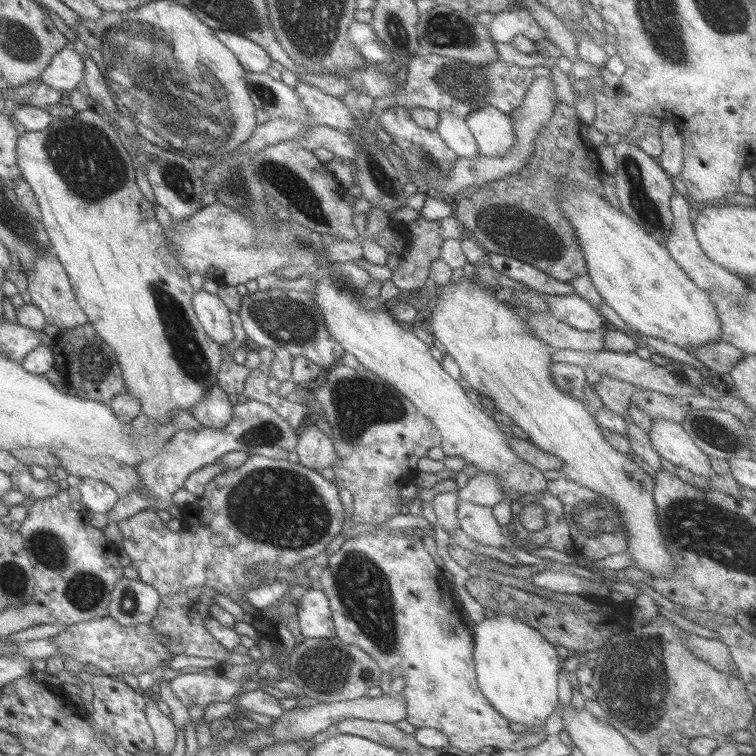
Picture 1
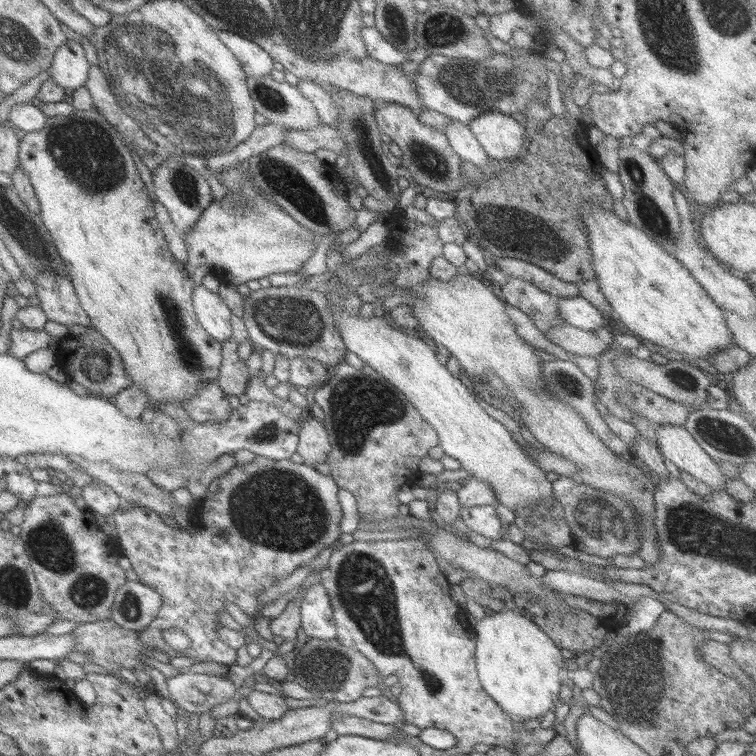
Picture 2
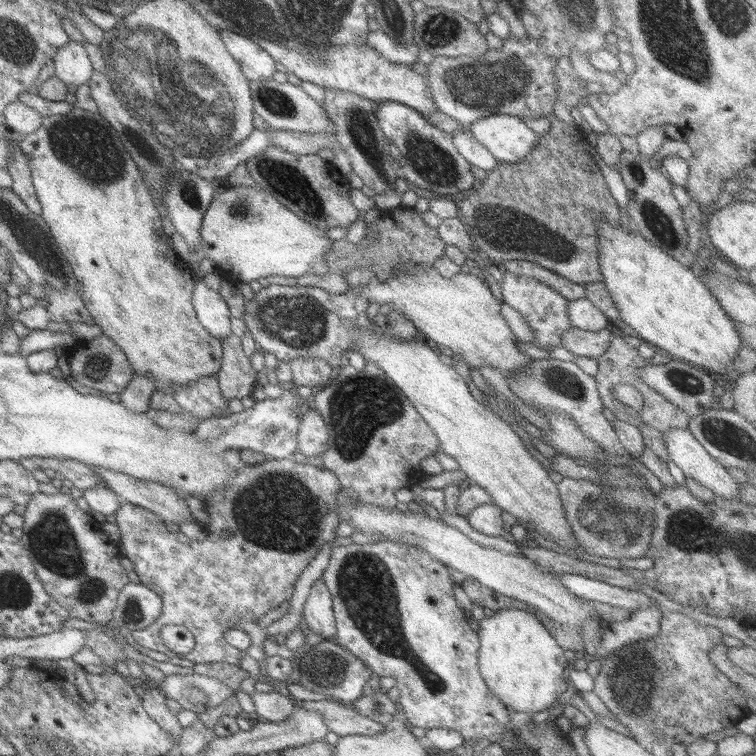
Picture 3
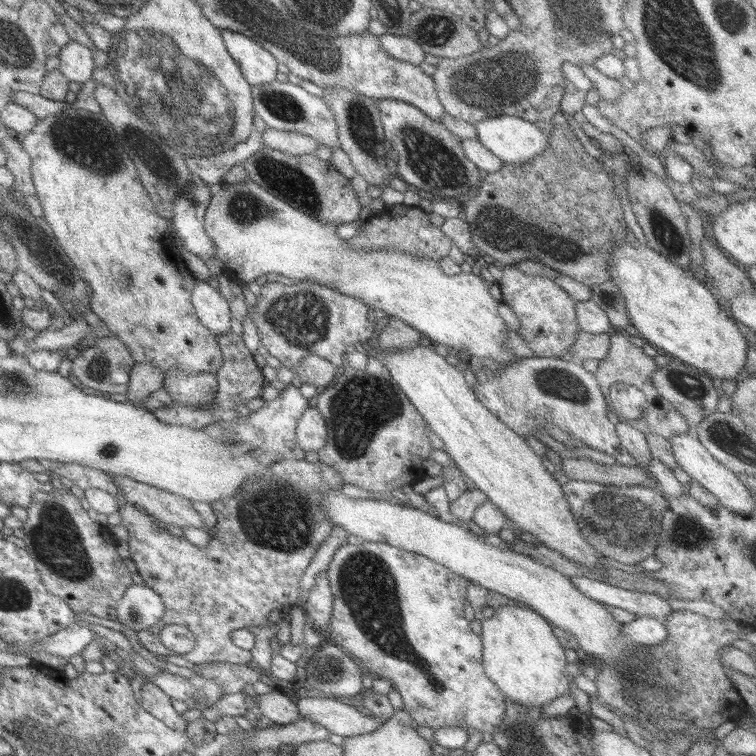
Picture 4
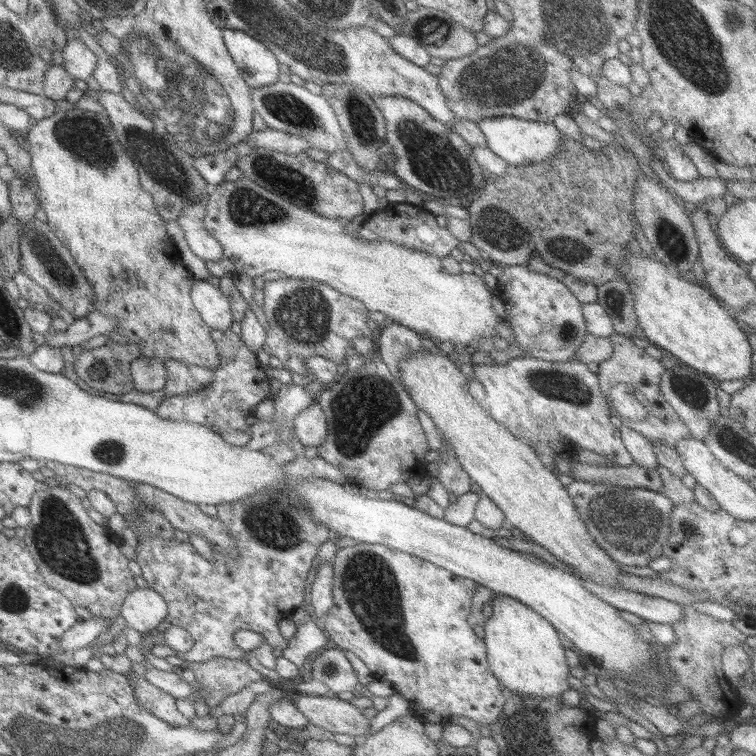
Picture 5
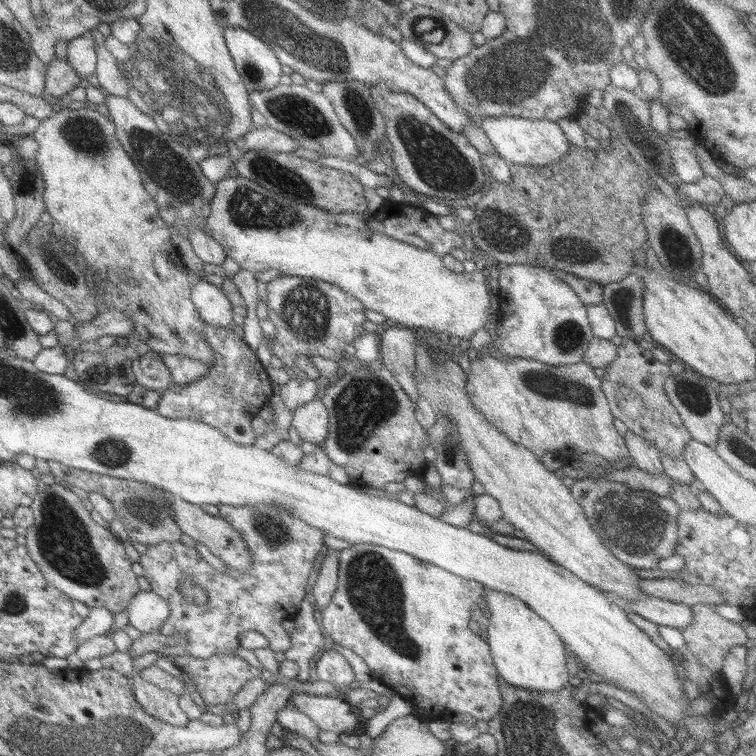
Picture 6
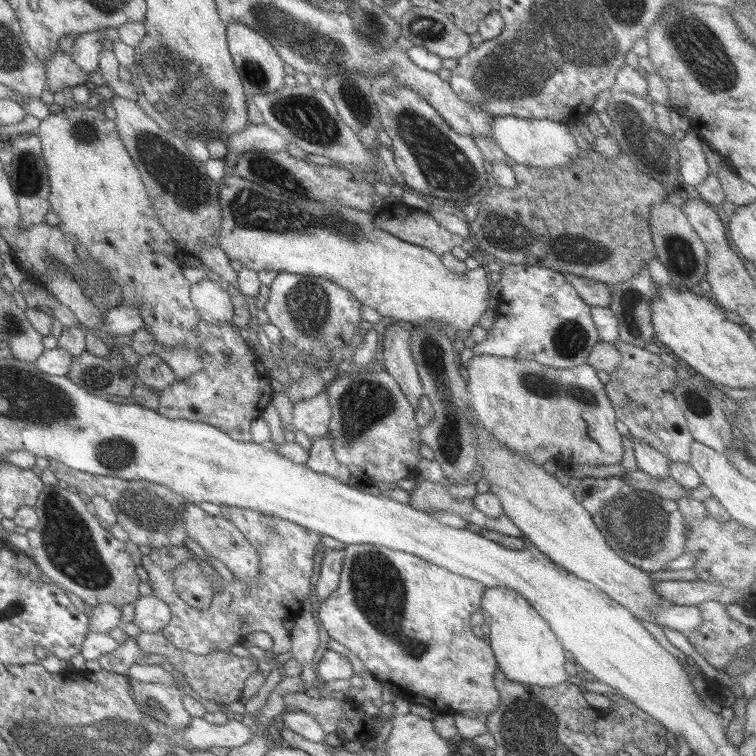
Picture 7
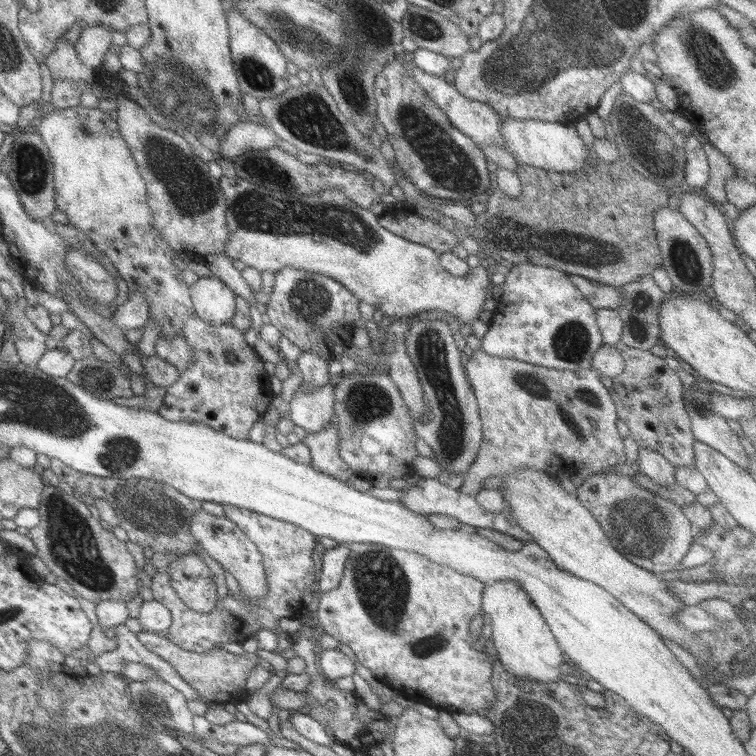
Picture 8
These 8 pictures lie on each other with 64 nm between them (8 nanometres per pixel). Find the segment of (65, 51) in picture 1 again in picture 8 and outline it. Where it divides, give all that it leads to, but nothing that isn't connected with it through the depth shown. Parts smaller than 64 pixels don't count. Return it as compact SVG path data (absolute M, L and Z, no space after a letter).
M91 26L81 29L79 38L73 44L73 50L79 62L92 71L96 70L101 59L109 52L111 43L111 28L105 26Z

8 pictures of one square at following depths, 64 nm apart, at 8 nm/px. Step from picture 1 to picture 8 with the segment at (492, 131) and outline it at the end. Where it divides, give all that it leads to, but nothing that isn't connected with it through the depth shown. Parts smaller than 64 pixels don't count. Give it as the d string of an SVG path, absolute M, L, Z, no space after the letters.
M505 117L499 125L499 136L509 152L519 165L535 166L549 172L575 172L588 160L582 140L570 124L547 123L539 120L515 120Z

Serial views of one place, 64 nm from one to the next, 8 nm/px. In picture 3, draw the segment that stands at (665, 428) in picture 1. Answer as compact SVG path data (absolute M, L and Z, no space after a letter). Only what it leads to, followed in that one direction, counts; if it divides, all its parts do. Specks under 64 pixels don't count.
M672 428L662 433L662 439L668 458L686 478L711 490L716 498L737 501L739 485L687 429Z

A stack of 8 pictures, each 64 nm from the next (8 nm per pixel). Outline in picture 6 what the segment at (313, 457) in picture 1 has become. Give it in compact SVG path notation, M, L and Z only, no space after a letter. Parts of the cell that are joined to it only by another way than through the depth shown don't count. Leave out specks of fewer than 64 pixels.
M313 398L292 412L290 425L301 440L319 445L328 433L327 409L320 399Z

